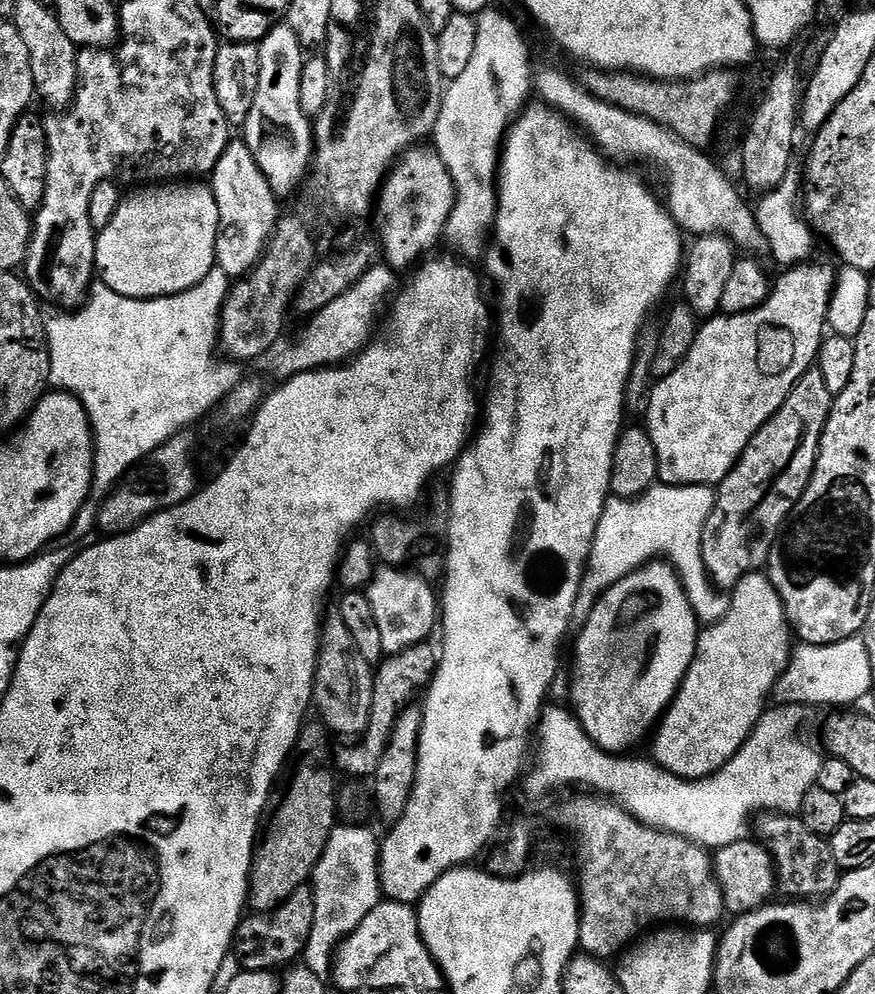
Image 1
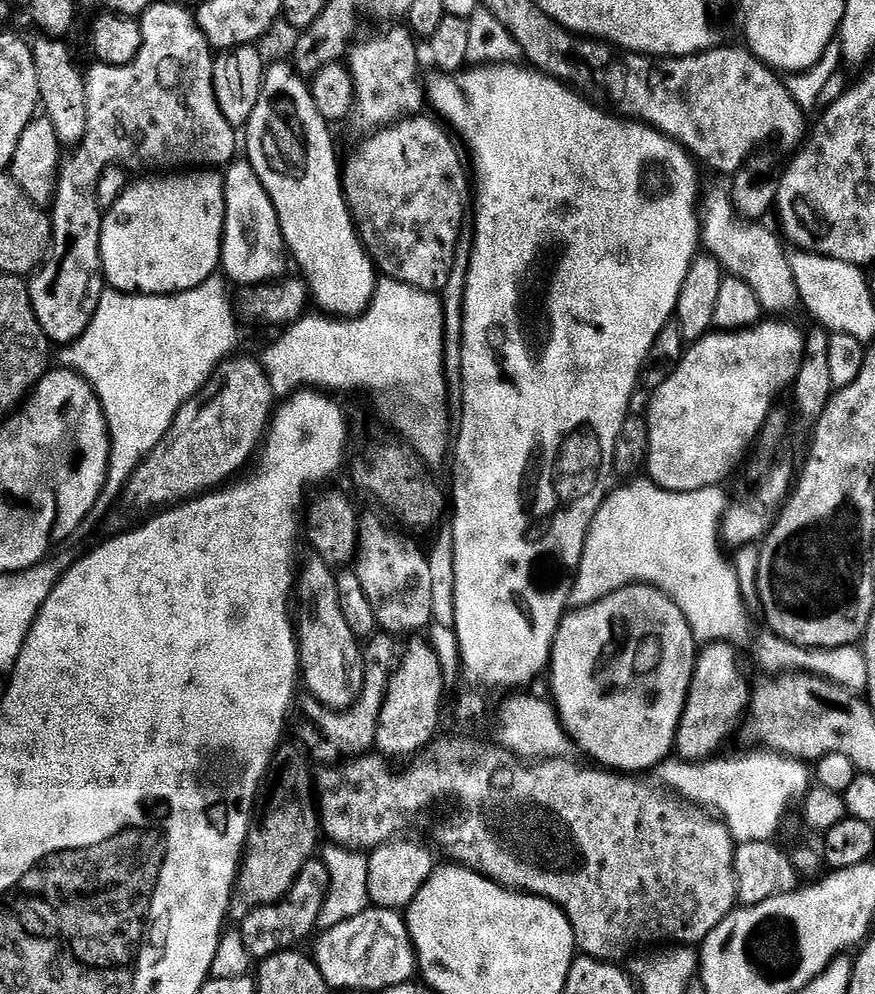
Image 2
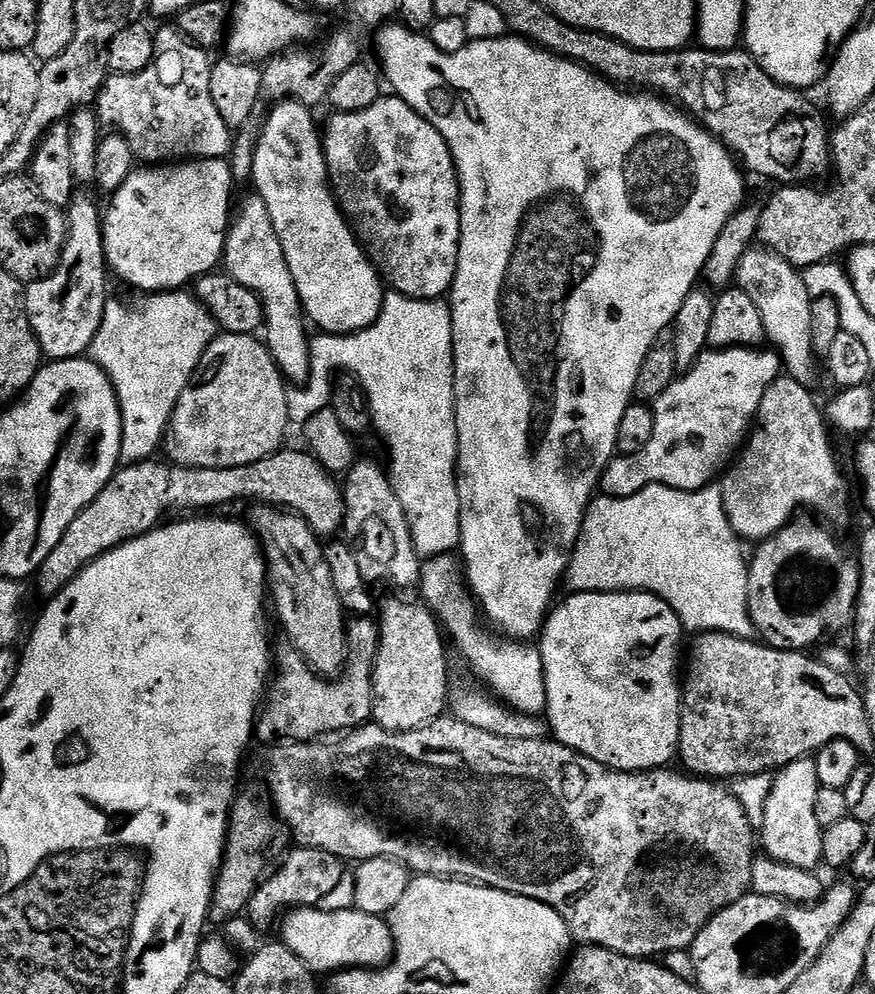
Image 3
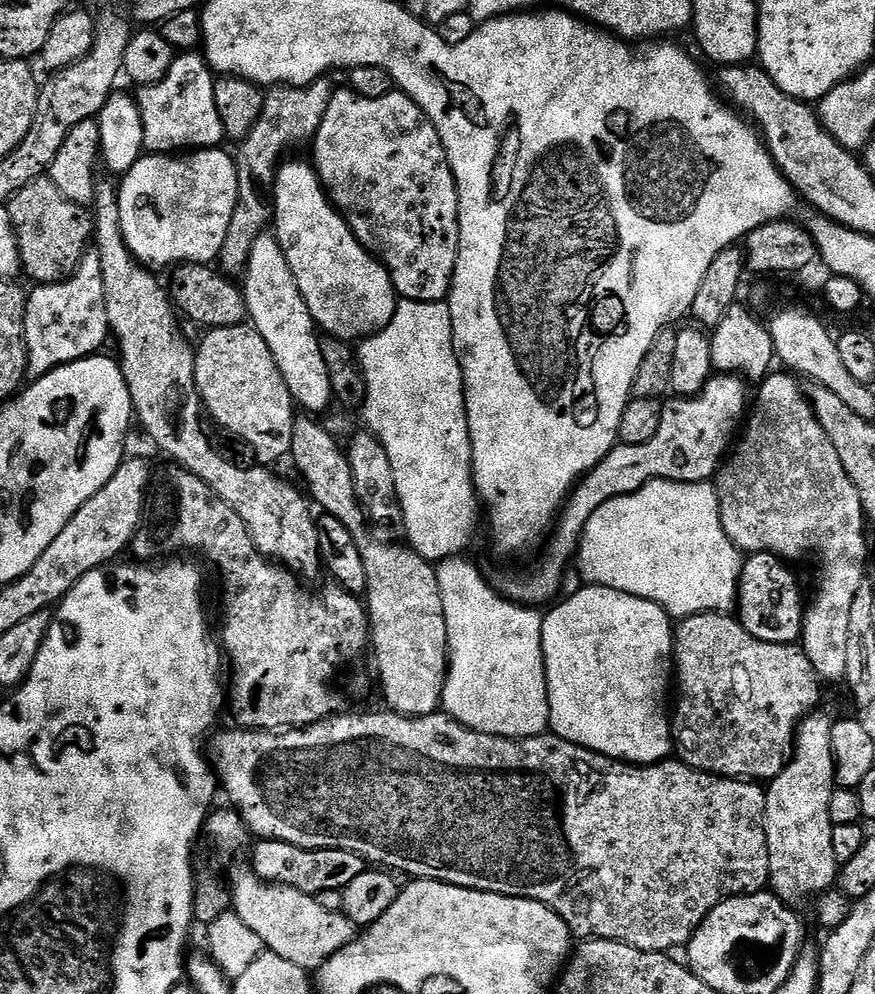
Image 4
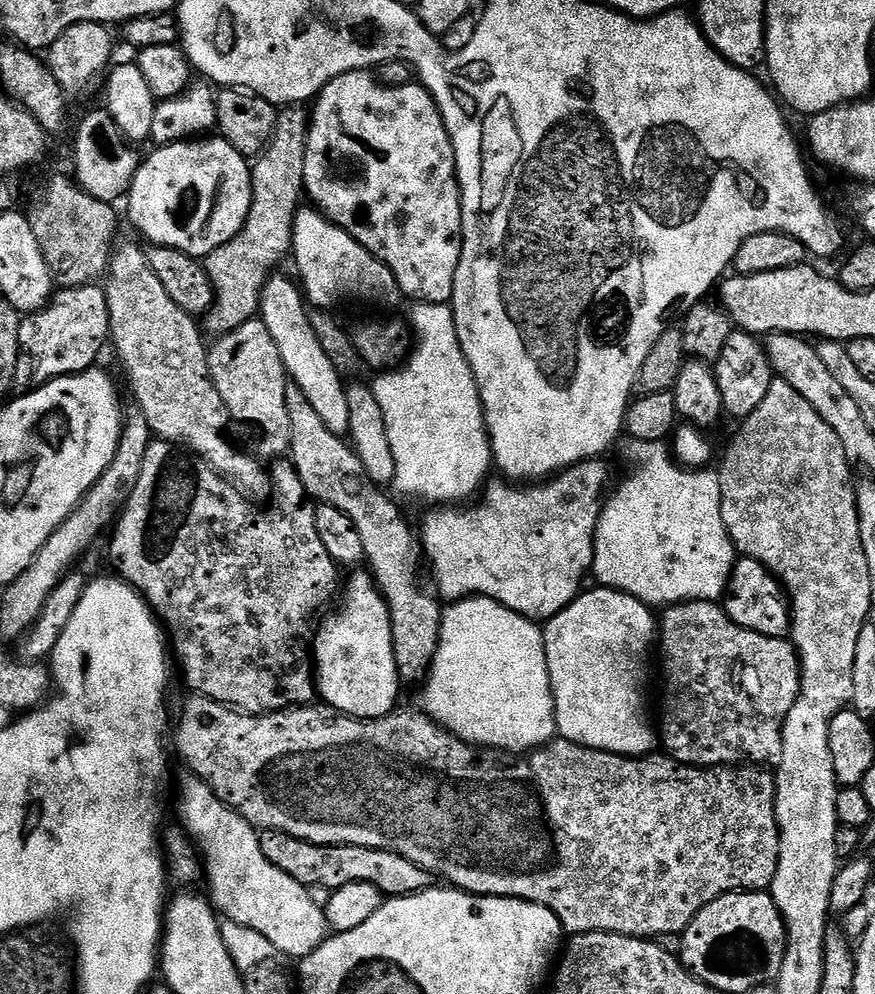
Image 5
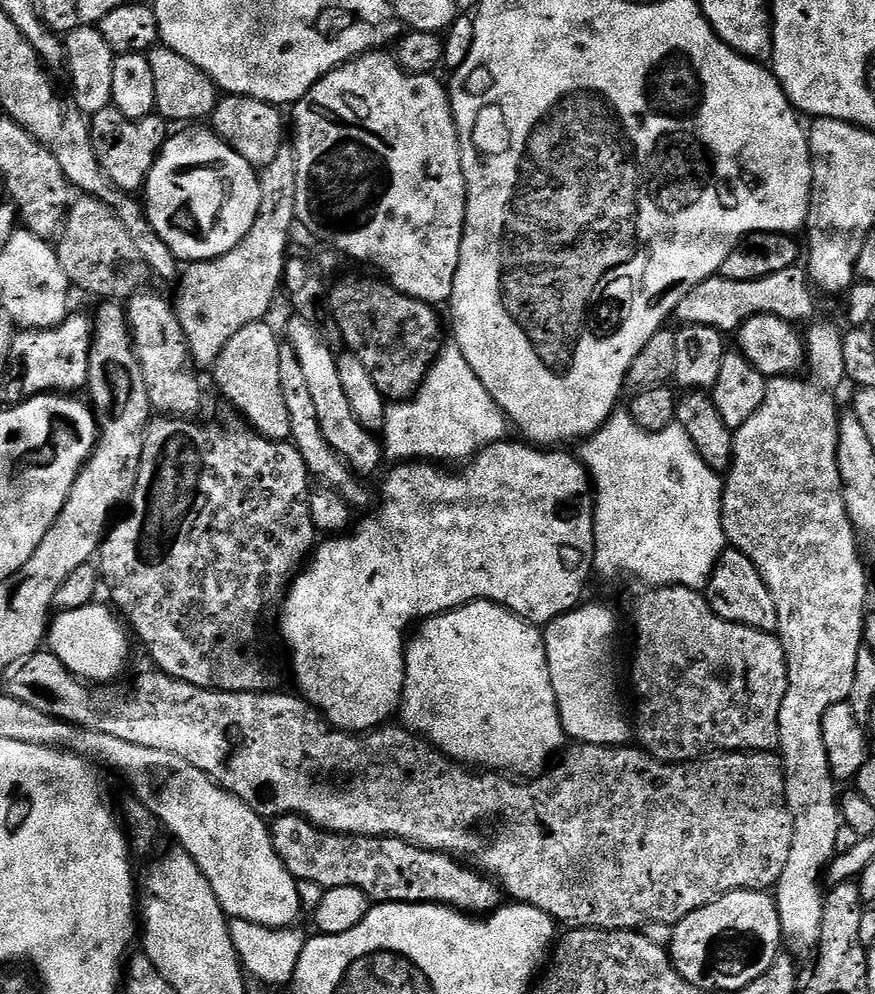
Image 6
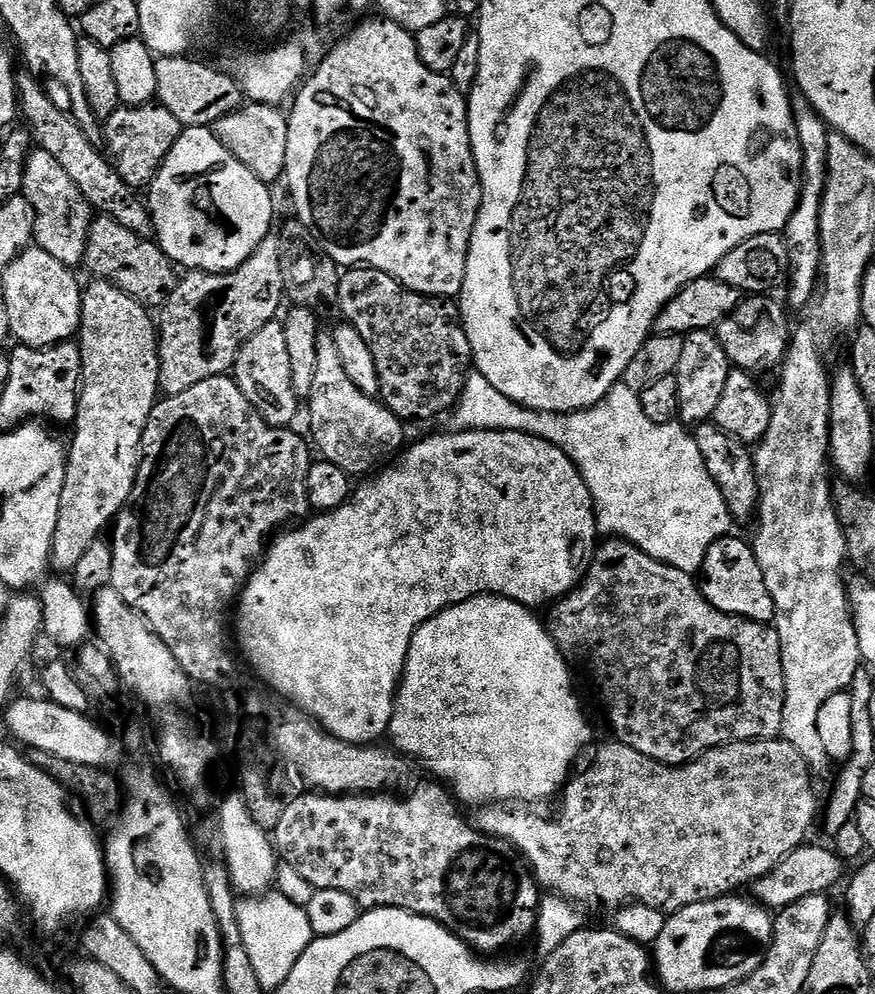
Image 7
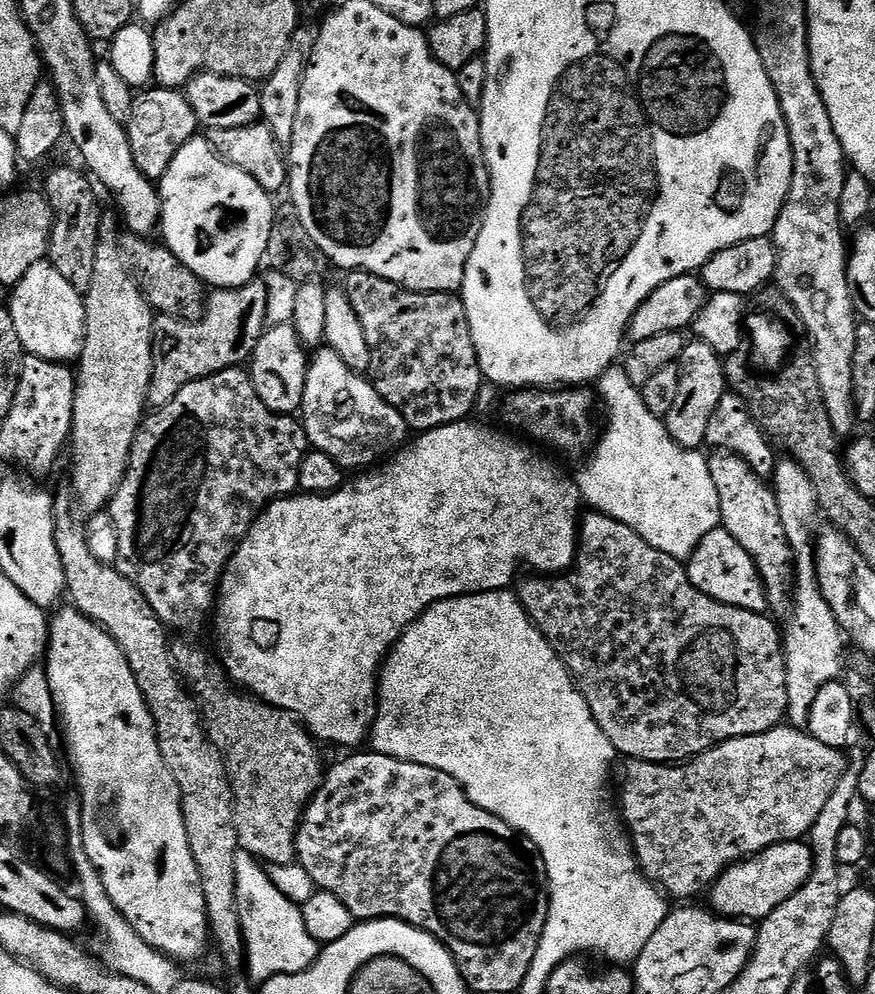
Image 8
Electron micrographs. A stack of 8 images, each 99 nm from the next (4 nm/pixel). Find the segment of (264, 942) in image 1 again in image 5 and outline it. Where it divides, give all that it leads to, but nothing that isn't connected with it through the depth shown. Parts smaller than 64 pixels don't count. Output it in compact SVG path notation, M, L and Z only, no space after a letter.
M271 830L260 832L260 845L262 854L271 864L305 886L326 886L335 890L350 886L350 882L366 882L385 897L391 898L413 896L416 892L425 892L434 884L432 873L393 852L380 852L377 848L359 848L349 844L311 844L285 832Z

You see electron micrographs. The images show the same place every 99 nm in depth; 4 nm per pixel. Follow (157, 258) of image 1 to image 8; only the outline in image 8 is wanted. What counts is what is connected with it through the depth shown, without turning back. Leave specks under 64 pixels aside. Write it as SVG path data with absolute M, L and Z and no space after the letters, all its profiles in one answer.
M193 138L174 154L174 162L166 174L158 181L160 189L160 226L159 235L164 247L169 248L178 259L205 285L217 288L240 288L257 279L260 263L265 263L270 242L270 226L274 222L273 197L250 174L242 174L238 166L230 166L213 150L212 143L206 138Z

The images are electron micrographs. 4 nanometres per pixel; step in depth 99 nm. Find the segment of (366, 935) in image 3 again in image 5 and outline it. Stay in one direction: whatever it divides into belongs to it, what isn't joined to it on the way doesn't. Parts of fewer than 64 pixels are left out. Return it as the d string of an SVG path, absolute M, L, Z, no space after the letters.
M184 774L180 780L180 820L202 857L211 903L227 921L262 934L273 943L277 953L295 958L309 956L329 935L324 910L310 902L307 887L268 861L262 854L260 832L219 800L199 776Z

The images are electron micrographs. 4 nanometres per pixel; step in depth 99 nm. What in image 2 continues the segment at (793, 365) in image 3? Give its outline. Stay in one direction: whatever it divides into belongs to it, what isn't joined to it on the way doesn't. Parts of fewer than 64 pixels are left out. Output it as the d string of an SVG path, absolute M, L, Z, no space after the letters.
M705 191L698 215L703 251L715 258L727 275L742 278L742 282L746 282L746 286L758 294L758 302L762 302L765 313L788 314L792 307L800 304L798 286L788 261L789 253L784 252L785 241L775 231L772 233L770 229L763 228L765 225L760 222L741 220L727 191Z

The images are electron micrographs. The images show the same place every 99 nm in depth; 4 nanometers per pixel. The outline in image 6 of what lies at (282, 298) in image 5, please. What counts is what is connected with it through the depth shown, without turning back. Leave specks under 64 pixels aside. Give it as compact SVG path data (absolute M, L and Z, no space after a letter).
M292 318L286 340L298 354L298 362L302 362L302 374L306 374L306 383L310 386L314 406L318 409L318 422L322 422L322 434L326 434L326 442L353 472L368 478L379 466L380 456L382 460L382 444L373 433L366 431L358 418L352 416L350 401L342 391L342 381L338 378L337 357L324 345L314 326L305 320Z

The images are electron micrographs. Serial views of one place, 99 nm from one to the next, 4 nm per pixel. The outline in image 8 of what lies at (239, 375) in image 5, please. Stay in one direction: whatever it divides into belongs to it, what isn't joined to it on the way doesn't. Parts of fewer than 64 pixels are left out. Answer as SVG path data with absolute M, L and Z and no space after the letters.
M291 323L271 325L260 336L260 341L250 357L250 375L254 382L254 390L258 390L258 398L266 402L271 412L296 414L301 411L309 363L309 353Z

